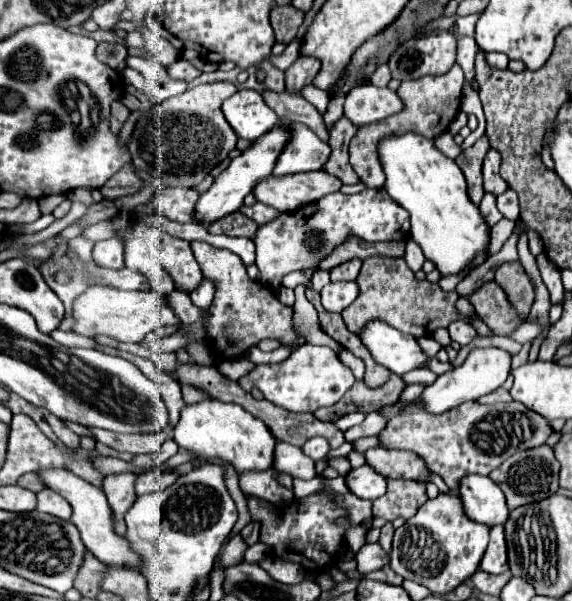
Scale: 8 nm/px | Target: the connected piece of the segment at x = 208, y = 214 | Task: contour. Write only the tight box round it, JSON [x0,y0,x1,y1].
[193,126,289,226]

